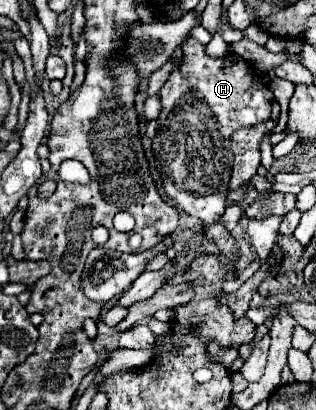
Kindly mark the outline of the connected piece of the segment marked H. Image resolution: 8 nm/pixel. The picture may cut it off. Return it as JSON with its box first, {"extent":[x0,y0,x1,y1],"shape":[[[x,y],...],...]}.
{"extent":[151,38,273,262],"shape":[[[189,38],[183,44],[183,54],[183,62],[171,72],[159,92],[163,100],[163,110],[157,118],[161,128],[153,140],[151,152],[159,162],[165,194],[173,198],[183,212],[199,218],[209,240],[217,244],[229,262],[235,262],[239,244],[221,224],[233,166],[229,136],[237,128],[269,120],[269,98],[273,98],[273,94],[257,72],[235,54],[211,58],[205,54],[205,46],[195,38]]]}

